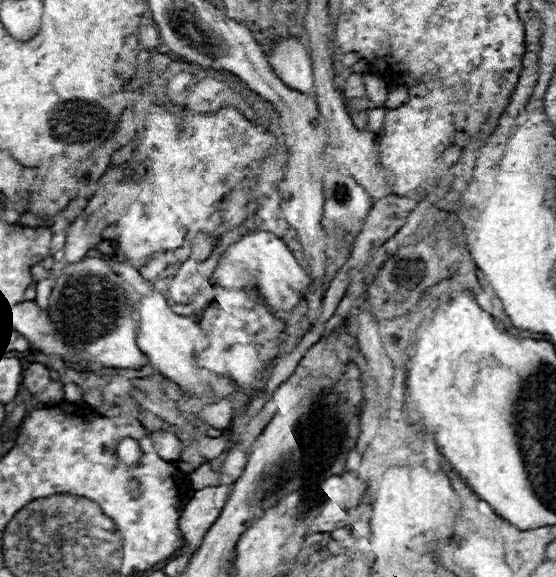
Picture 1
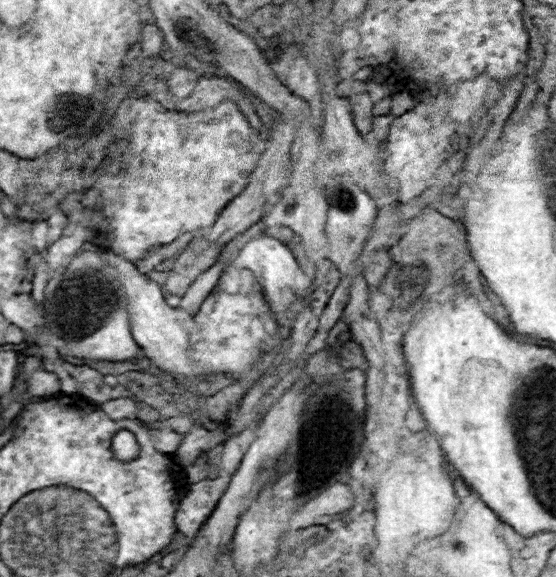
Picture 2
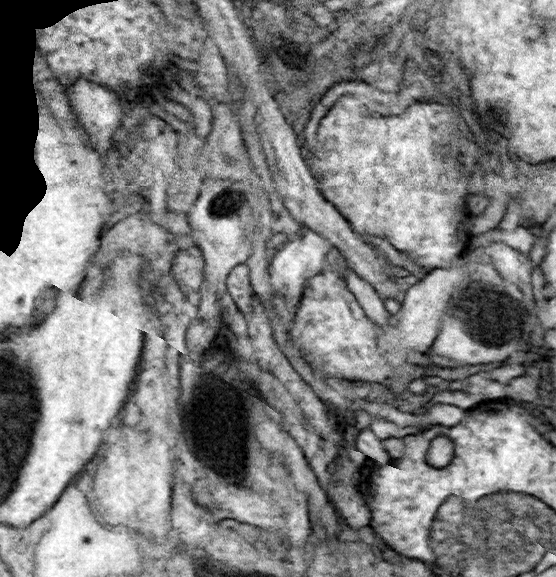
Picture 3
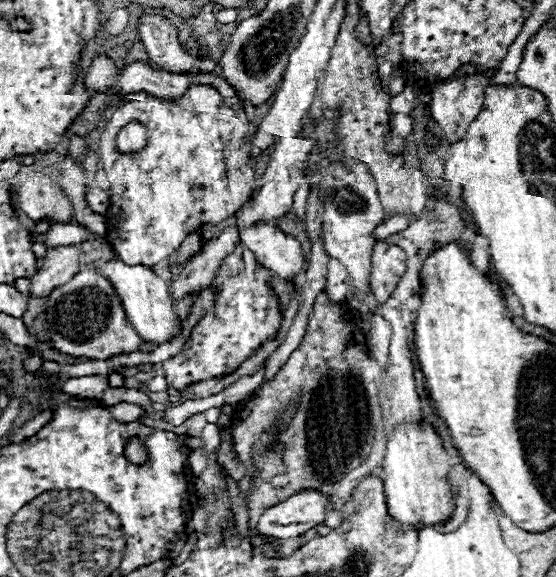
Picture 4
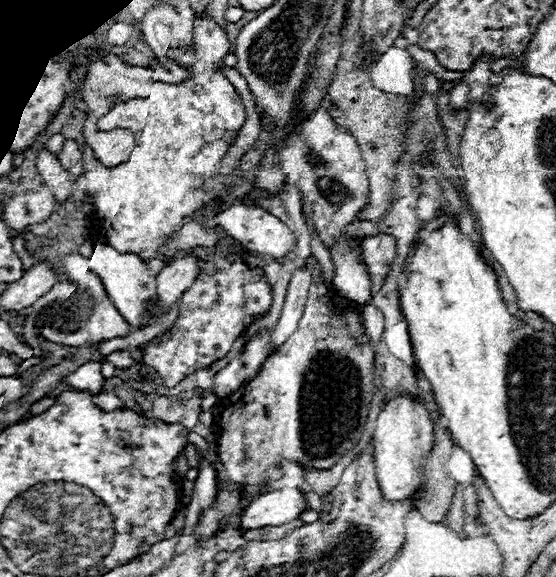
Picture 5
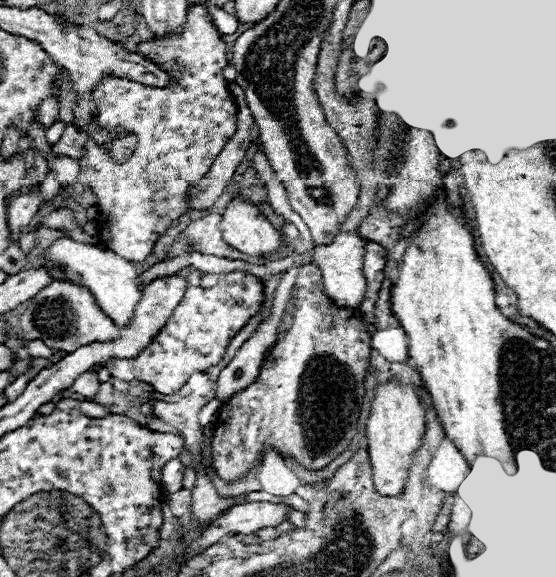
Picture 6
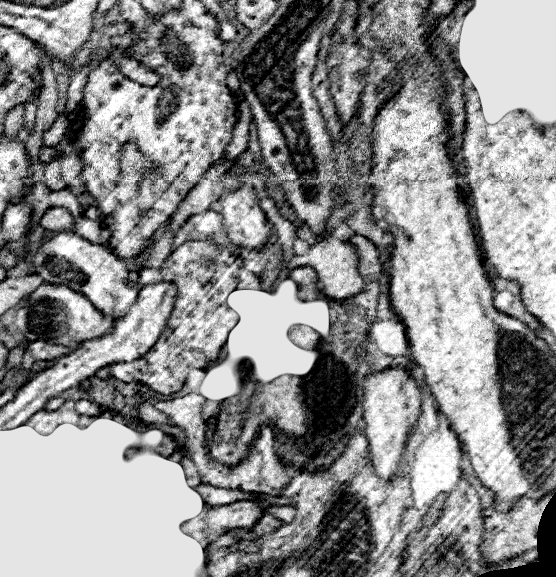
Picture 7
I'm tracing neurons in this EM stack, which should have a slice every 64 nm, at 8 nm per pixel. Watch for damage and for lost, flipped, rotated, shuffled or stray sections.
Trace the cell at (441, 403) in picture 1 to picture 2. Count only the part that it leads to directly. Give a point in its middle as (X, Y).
(521, 430)

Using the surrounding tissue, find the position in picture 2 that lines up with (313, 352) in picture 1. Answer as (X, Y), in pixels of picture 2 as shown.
(317, 359)

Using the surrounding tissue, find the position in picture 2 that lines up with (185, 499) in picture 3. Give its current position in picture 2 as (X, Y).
(360, 505)

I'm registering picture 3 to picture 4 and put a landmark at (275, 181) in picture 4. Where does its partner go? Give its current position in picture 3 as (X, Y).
(301, 185)

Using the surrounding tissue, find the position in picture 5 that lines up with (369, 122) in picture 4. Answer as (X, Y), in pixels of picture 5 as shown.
(384, 116)

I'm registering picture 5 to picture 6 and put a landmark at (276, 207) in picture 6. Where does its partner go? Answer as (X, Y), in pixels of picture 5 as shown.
(280, 199)

